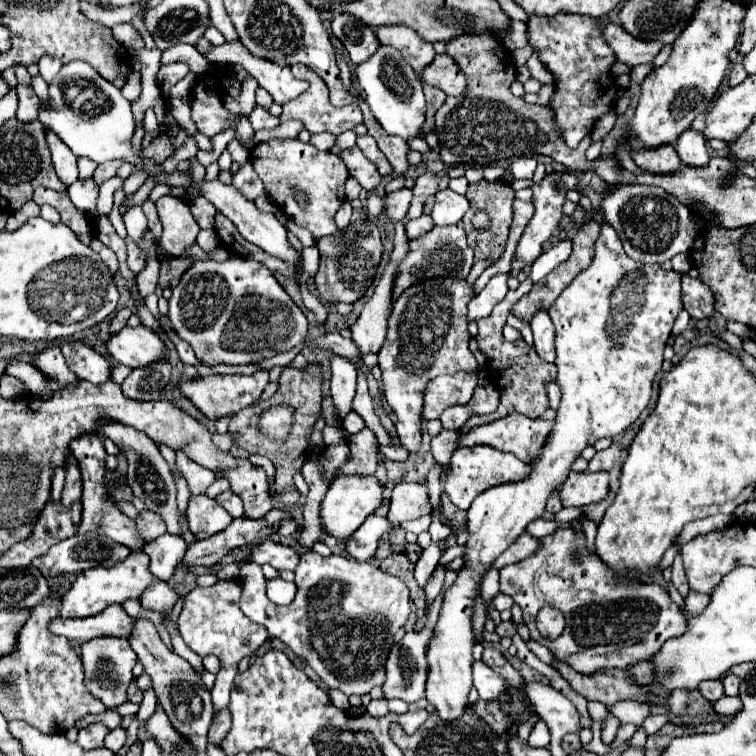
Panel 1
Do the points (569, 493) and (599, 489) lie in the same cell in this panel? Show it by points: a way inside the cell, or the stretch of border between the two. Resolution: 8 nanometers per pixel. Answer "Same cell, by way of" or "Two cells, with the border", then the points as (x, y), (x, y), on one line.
Same cell, by way of (585, 489)

